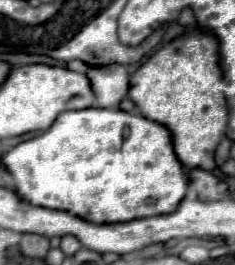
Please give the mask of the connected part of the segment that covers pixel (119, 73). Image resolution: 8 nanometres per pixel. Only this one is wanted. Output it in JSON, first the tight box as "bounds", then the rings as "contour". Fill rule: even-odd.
{"bounds":[87,64,129,108],"contour":[[[121,64],[89,68],[87,78],[91,82],[97,108],[113,108],[127,96],[129,72]]]}

